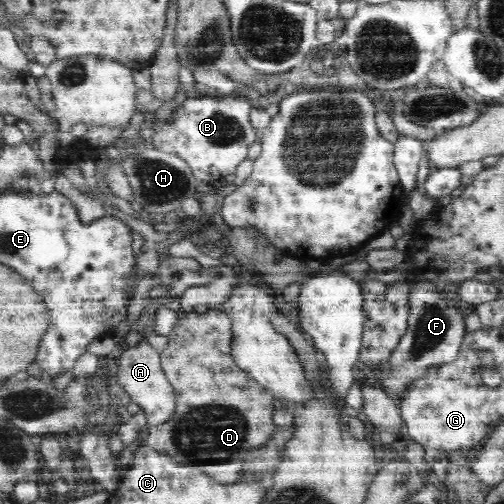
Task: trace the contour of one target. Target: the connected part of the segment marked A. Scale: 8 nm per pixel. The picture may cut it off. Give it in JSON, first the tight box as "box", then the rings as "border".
{"box":[114,339,176,427],"border":[[[143,339],[136,346],[125,347],[117,362],[118,371],[114,381],[123,389],[123,394],[127,394],[126,399],[136,401],[144,409],[149,427],[168,422],[174,414],[176,401],[174,387],[161,367],[161,353]]]}

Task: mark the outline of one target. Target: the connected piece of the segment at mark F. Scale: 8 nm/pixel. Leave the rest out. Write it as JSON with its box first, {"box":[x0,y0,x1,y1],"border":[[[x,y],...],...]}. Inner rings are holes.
{"box":[357,282,467,400],"border":[[[420,282],[412,288],[413,296],[409,299],[408,326],[406,334],[399,338],[398,346],[389,354],[386,361],[382,361],[377,369],[357,362],[362,368],[362,382],[374,386],[381,386],[387,393],[397,400],[402,398],[410,384],[426,374],[432,366],[449,363],[459,355],[461,342],[467,332],[465,317],[457,312],[455,306],[441,298],[431,283]]]}

